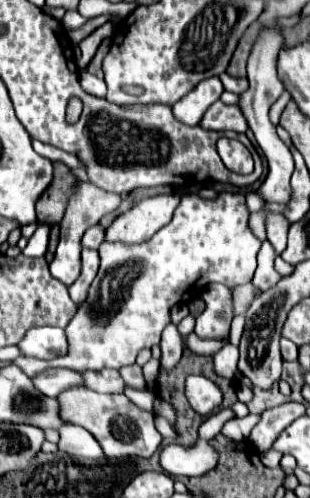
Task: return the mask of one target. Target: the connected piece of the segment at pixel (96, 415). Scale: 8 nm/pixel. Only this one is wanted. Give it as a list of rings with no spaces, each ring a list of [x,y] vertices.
[[[71,387],[65,393],[59,393],[57,401],[61,421],[87,429],[99,441],[105,457],[151,457],[161,445],[161,435],[153,423],[153,413],[139,409],[123,393],[101,395],[85,387]]]

